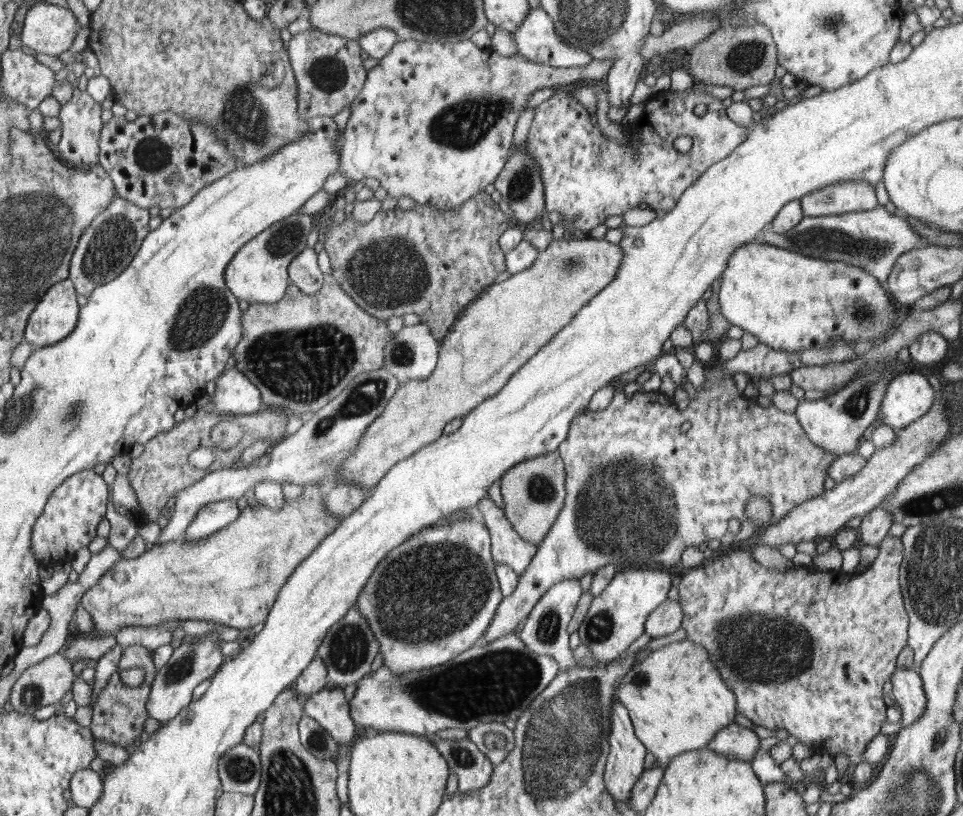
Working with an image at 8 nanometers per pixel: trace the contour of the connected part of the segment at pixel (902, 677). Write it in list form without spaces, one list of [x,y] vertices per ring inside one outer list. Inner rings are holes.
[[[897,667],[892,673],[891,682],[896,707],[902,710],[902,727],[915,724],[926,705],[926,692],[917,668]]]

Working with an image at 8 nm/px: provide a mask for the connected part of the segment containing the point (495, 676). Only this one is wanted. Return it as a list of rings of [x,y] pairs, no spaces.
[[[516,632],[508,633],[507,635],[501,636],[499,639],[493,640],[486,644],[486,646],[474,646],[468,651],[464,651],[462,654],[456,656],[455,659],[452,659],[451,662],[442,664],[442,666],[436,666],[432,668],[426,668],[426,670],[416,670],[416,672],[406,672],[402,676],[394,676],[390,672],[388,666],[381,666],[376,672],[370,673],[364,676],[363,679],[356,682],[357,689],[354,693],[352,700],[349,704],[350,717],[353,719],[355,726],[362,726],[364,728],[374,728],[378,730],[378,733],[390,733],[398,732],[408,735],[417,735],[420,737],[431,738],[435,733],[447,728],[463,728],[466,731],[470,731],[471,728],[476,727],[481,723],[505,723],[508,720],[515,720],[523,715],[523,713],[534,703],[536,696],[542,693],[552,682],[560,672],[560,664],[557,660],[554,660],[552,656],[540,656],[535,652],[532,652],[531,649],[524,644],[523,640],[520,640],[520,636]]]

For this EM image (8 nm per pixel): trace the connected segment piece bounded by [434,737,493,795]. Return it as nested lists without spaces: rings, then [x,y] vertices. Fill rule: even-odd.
[[[468,737],[459,740],[434,739],[436,749],[447,760],[452,773],[458,776],[458,791],[468,792],[484,789],[492,778],[490,759]]]

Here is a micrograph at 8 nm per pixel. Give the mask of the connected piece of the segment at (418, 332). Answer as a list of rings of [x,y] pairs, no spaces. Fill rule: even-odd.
[[[425,322],[404,326],[393,334],[384,348],[384,357],[384,368],[399,380],[399,384],[429,379],[439,363],[438,342]]]

